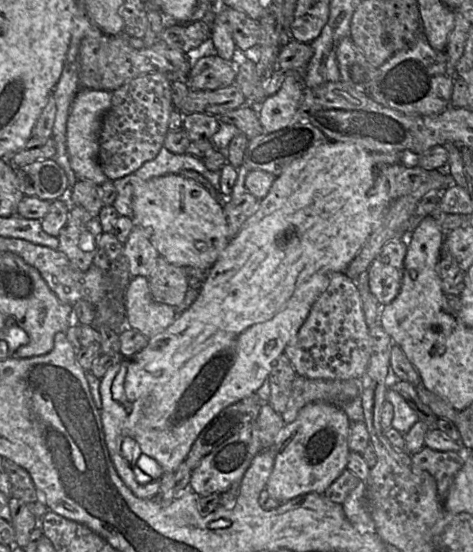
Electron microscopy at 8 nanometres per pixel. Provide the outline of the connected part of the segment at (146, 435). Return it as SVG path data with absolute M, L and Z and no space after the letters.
M329 140L307 154L290 163L275 179L269 193L260 200L253 214L244 222L240 231L233 237L223 250L217 261L210 269L208 278L204 281L197 299L184 312L179 313L174 323L163 332L149 339L148 345L141 351L113 365L101 378L100 395L102 398L101 421L105 434L105 442L114 467L131 491L141 499L154 498L161 485L161 477L151 482L140 484L135 477L132 464L121 452L121 443L125 437L131 437L139 444L143 454L155 459L164 472L175 472L186 459L194 441L205 426L226 407L256 393L264 380L269 376L274 361L285 353L285 347L296 336L300 327L307 319L309 312L318 297L327 289L331 276L335 272L345 272L351 261L359 253L371 233L382 221L392 204L389 197L389 186L386 169L390 165L377 161L373 153L353 143Z

